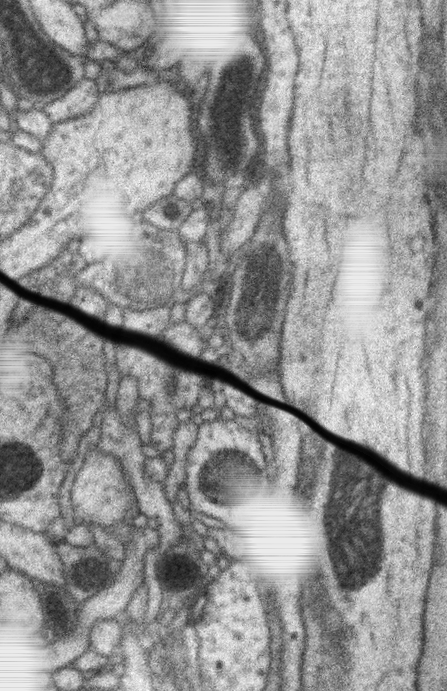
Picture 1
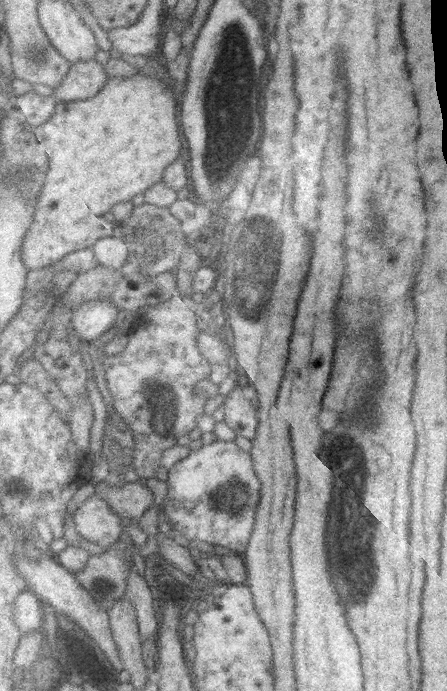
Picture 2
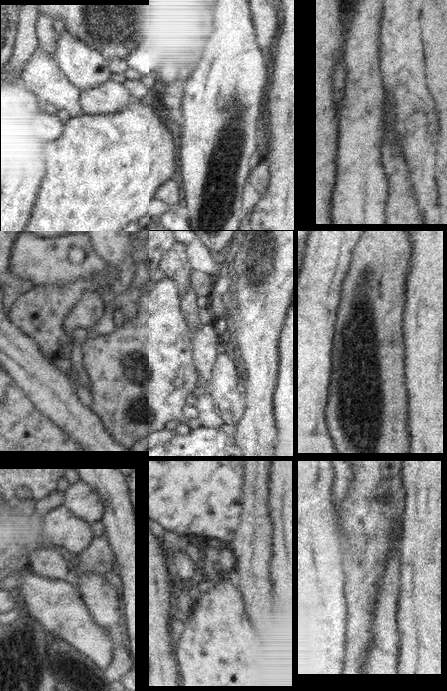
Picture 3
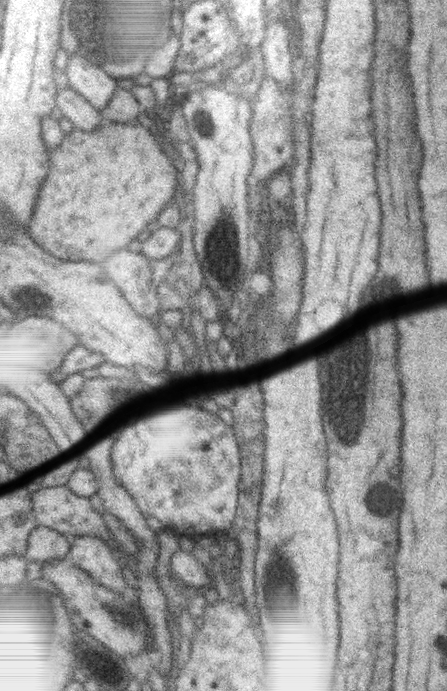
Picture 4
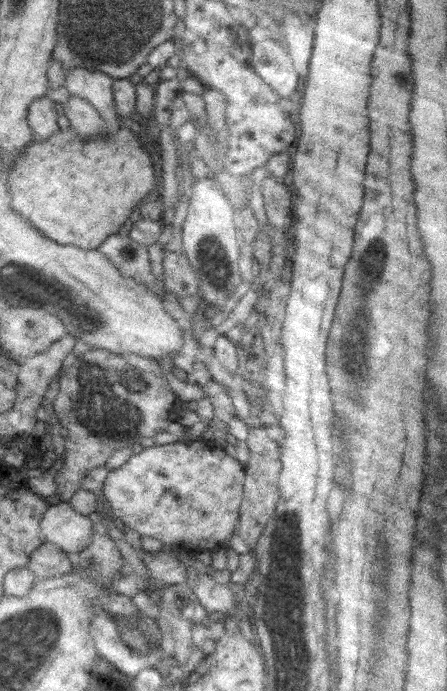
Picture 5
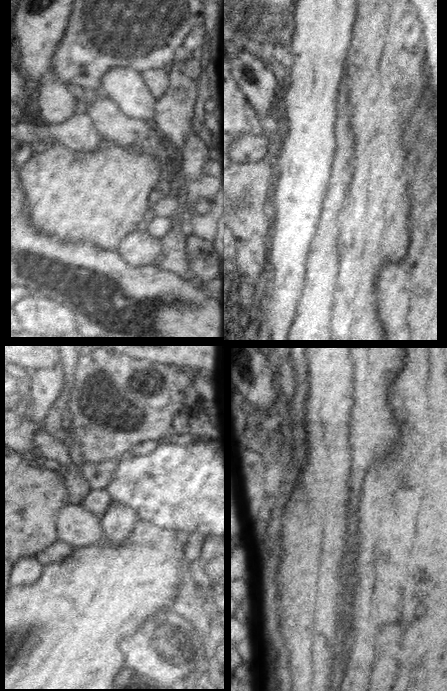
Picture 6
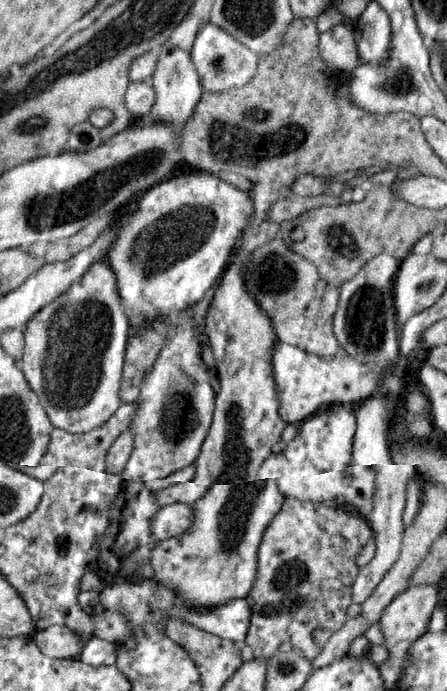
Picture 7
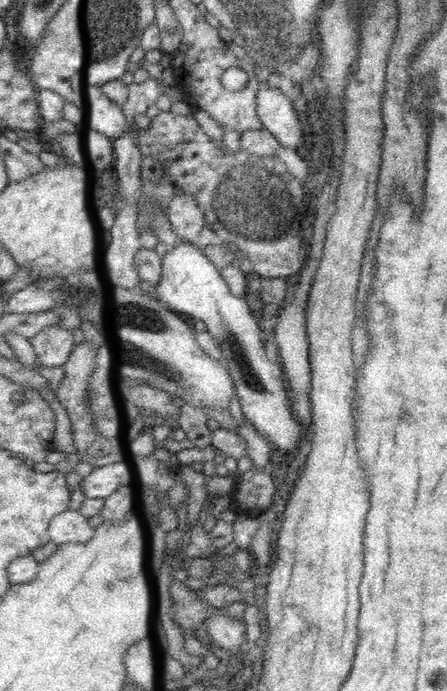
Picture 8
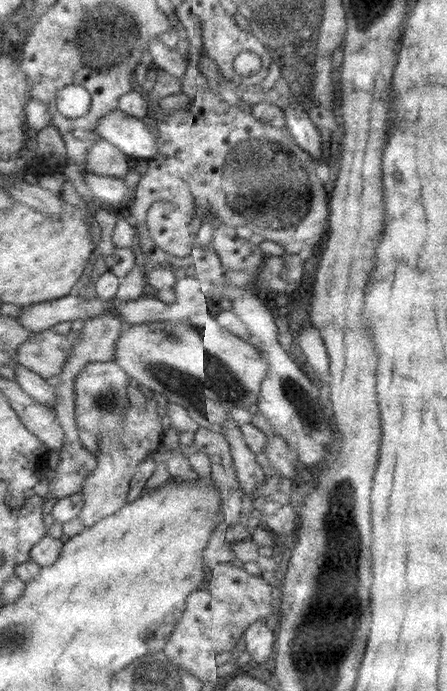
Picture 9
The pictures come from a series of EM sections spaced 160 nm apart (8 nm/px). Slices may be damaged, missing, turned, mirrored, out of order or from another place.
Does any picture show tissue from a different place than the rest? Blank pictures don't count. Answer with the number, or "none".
7

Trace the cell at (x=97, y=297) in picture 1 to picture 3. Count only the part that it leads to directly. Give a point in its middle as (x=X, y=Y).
(x=86, y=313)

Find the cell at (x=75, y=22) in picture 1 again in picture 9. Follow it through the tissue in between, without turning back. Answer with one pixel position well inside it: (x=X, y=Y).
(x=130, y=136)

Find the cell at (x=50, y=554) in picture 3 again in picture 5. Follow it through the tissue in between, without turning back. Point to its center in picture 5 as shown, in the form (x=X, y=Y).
(x=48, y=561)

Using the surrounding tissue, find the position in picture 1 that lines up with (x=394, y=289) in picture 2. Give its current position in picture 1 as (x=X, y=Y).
(x=396, y=311)

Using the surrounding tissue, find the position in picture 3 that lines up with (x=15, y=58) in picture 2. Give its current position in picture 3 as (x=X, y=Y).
(x=23, y=73)

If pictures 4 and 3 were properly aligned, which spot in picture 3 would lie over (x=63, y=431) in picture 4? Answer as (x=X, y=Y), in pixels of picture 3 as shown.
(x=55, y=406)

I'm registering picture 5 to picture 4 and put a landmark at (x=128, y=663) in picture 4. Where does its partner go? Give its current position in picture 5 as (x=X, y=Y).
(x=132, y=671)

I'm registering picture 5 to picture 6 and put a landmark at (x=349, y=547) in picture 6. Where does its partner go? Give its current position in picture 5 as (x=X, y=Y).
(x=362, y=544)

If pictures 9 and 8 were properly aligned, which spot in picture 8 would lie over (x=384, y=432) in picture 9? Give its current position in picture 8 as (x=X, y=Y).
(x=375, y=449)

